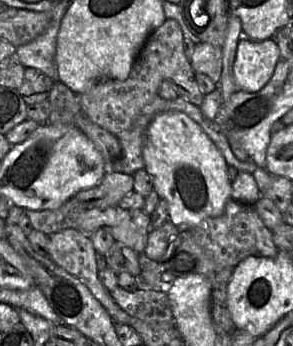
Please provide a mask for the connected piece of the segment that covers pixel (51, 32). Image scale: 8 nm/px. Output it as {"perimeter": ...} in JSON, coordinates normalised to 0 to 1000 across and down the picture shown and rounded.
{"perimeter":[[[177,52],[157,87],[109,118],[58,136],[55,173],[78,194],[116,197],[201,231],[191,197],[191,127],[212,52]]]}

